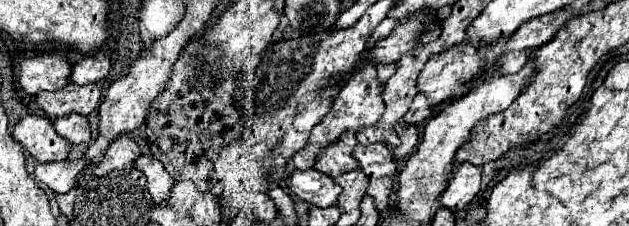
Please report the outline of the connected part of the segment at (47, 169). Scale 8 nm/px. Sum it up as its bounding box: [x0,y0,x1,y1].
[35,160,87,192]

